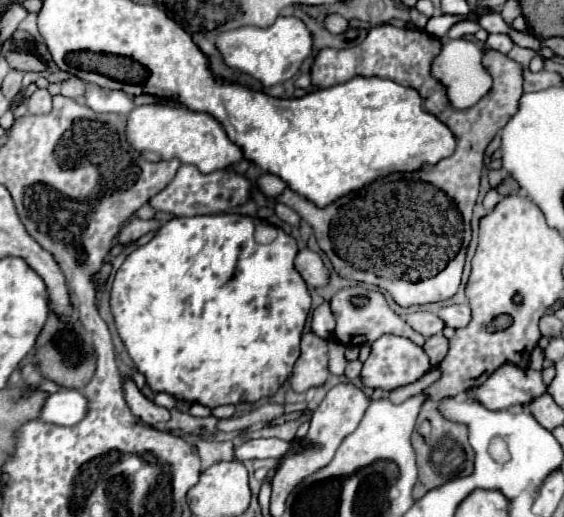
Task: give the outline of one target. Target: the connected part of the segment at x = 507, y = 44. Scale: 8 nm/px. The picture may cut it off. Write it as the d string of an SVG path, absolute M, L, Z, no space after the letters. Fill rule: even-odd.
M489 34L487 46L499 50L501 54L507 54L513 48L513 40L507 34Z

